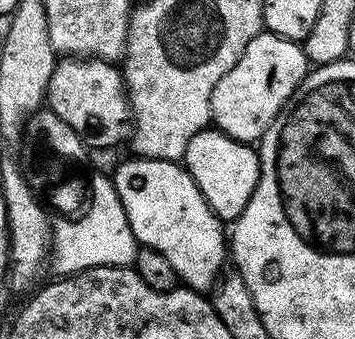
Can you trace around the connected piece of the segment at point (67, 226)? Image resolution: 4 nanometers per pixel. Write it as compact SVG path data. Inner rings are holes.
M93 175L90 180L90 195L86 207L81 215L75 218L60 218L51 225L52 246L50 249L50 268L60 276L70 276L74 272L81 272L87 268L97 268L107 264L119 264L128 266L135 261L136 235L130 230L130 222L126 218L126 210L122 210L122 202L116 193L116 187L112 185L111 175Z

